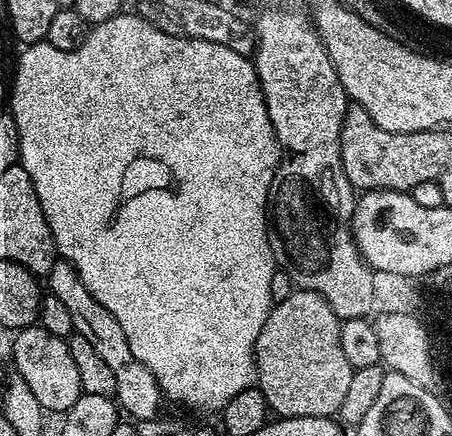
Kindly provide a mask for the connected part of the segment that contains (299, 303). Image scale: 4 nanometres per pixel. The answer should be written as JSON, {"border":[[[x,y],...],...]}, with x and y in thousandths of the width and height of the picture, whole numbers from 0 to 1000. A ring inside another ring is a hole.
{"border":[[[662,661],[648,663],[633,688],[608,695],[595,711],[580,743],[580,761],[571,761],[566,782],[566,856],[571,890],[588,908],[595,943],[624,959],[730,959],[750,943],[759,911],[774,890],[779,837],[765,817],[757,817],[757,789],[748,789],[748,761],[757,732],[735,706],[704,679],[704,670],[686,670]]]}

